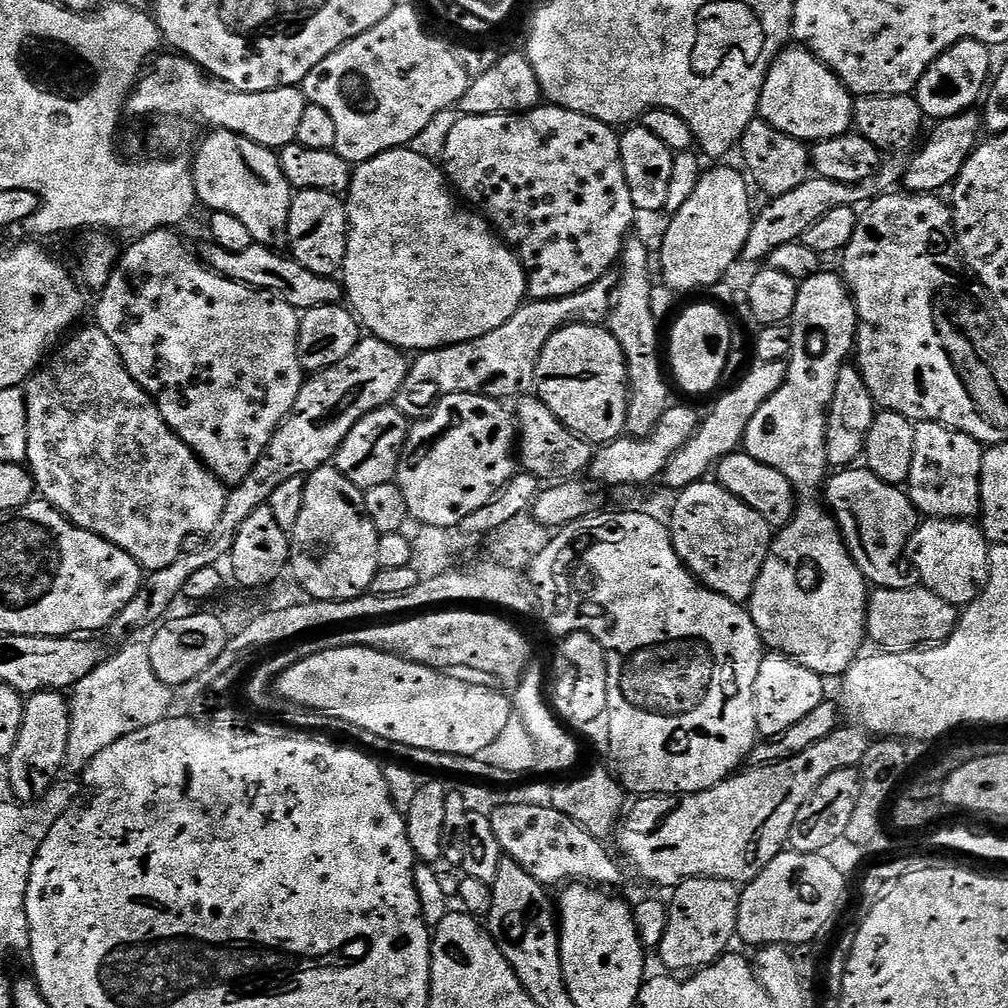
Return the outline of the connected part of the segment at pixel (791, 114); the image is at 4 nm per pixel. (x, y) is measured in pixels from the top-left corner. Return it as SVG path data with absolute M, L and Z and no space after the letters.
M785 47L766 74L760 95L759 119L790 138L819 142L849 135L854 124L854 97L831 69L810 49Z

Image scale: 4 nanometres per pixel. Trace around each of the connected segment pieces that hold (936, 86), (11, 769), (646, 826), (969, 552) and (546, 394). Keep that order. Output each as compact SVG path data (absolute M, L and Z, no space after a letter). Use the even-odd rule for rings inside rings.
M963 40L950 46L922 74L914 93L918 106L929 121L939 122L975 109L981 103L994 72L989 45ZM977 103L977 104L976 104Z
M49 690L31 693L24 701L22 730L12 755L6 761L8 780L17 801L36 802L45 796L57 783L60 767L65 767L68 758L68 743L72 730L73 710L63 691Z
M841 726L830 734L830 738L810 746L810 750L802 754L791 756L788 760L777 760L774 764L749 767L749 772L741 771L708 792L683 797L677 803L680 805L661 824L656 821L660 816L661 801L656 798L637 799L632 813L631 808L627 813L628 821L627 816L623 821L624 829L623 824L619 829L620 848L625 858L640 871L642 879L667 890L675 890L684 880L696 878L728 880L737 886L749 884L758 878L758 874L762 874L762 870L766 870L766 866L770 866L770 862L774 862L778 853L785 851L792 828L800 818L800 811L808 805L818 786L822 786L822 782L838 770L863 765L869 745L869 733L863 728Z
M921 519L908 543L907 557L918 570L920 584L951 604L973 604L988 584L990 545L983 527L972 520Z
M570 324L546 342L536 367L535 395L574 434L596 446L618 440L626 432L628 417L628 363L624 361L622 346L607 327L594 324Z

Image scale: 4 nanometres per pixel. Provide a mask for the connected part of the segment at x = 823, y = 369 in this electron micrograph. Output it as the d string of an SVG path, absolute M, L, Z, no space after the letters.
M821 270L799 281L798 302L790 321L792 355L787 361L788 373L781 388L770 394L758 414L750 418L750 426L746 426L742 445L743 451L748 452L750 458L758 458L758 462L766 462L766 466L774 466L774 470L786 474L792 484L792 491L799 497L791 522L773 535L768 557L758 574L758 582L750 601L752 621L760 639L771 651L788 656L825 678L843 677L848 667L861 655L860 647L866 644L870 595L870 585L854 562L836 517L821 501L820 505L815 500L816 491L825 487L830 475L826 454L828 407L832 405L838 374L853 355L858 331L856 301L852 299L847 283L837 273L836 276Z

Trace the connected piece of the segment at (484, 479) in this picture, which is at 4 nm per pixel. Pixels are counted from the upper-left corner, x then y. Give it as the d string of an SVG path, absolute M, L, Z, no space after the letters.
M479 392L450 394L437 402L435 408L419 417L409 427L408 437L400 455L400 465L396 471L395 483L406 498L408 515L417 525L429 524L455 529L462 518L482 510L508 485L518 471L518 429L513 413L503 408L494 396Z

